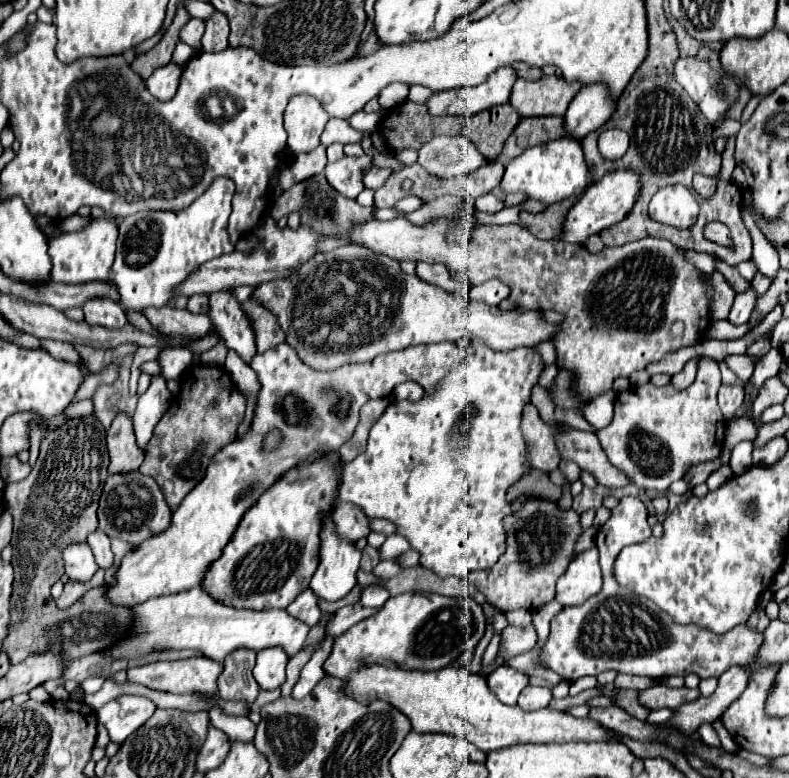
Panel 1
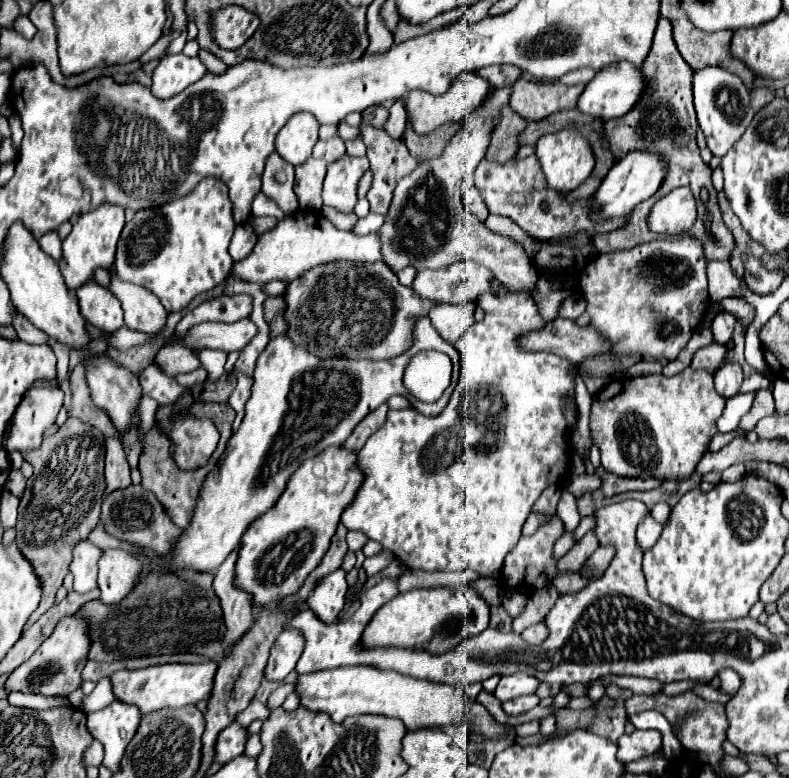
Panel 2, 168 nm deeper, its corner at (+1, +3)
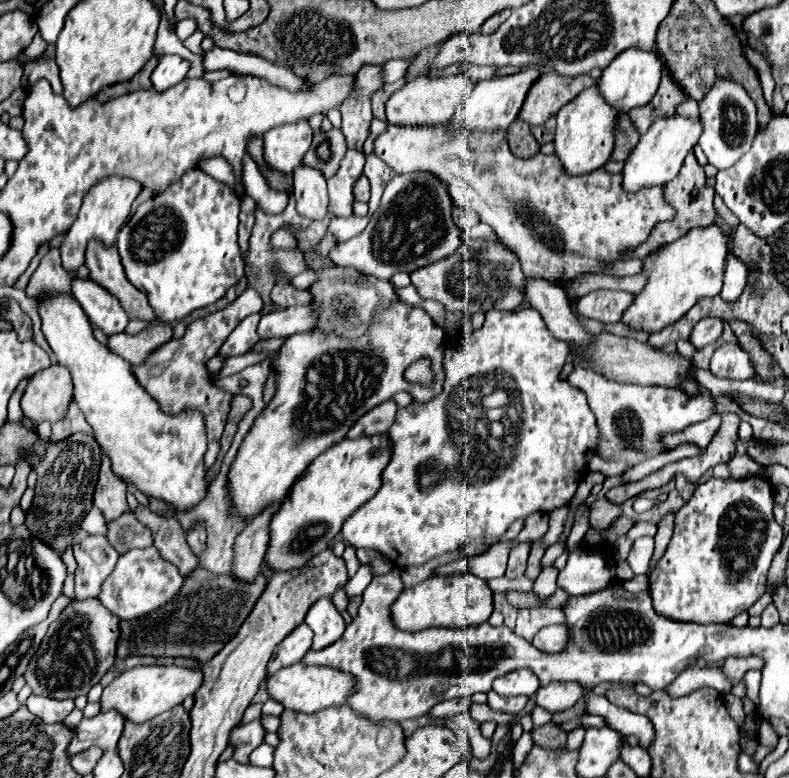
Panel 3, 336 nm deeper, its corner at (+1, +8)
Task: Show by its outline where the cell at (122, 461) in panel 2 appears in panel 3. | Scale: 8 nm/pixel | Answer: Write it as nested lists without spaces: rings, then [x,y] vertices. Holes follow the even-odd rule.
[[[106,455],[102,457],[100,475],[98,475],[98,483],[96,483],[96,491],[94,491],[94,499],[92,501],[94,501],[94,507],[98,507],[102,511],[106,521],[114,521],[122,513],[128,511],[126,485],[124,485],[124,481],[120,481],[112,473],[110,461],[108,461]]]

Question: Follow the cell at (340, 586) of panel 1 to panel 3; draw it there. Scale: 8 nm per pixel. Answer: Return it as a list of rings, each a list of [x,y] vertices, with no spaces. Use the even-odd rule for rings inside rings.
[[[320,599],[316,601],[304,623],[314,631],[314,643],[312,643],[312,651],[318,651],[318,649],[324,649],[328,645],[332,645],[336,639],[340,639],[340,635],[344,633],[344,619],[342,615],[334,609],[332,605],[332,599]]]

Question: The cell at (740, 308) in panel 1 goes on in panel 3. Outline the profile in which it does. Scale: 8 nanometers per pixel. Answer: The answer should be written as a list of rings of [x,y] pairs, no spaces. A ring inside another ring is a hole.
[[[708,317],[708,319],[702,319],[702,321],[692,329],[692,335],[690,335],[688,341],[690,341],[696,349],[702,349],[704,345],[714,343],[720,335],[722,335],[722,321],[716,319],[716,317]]]

